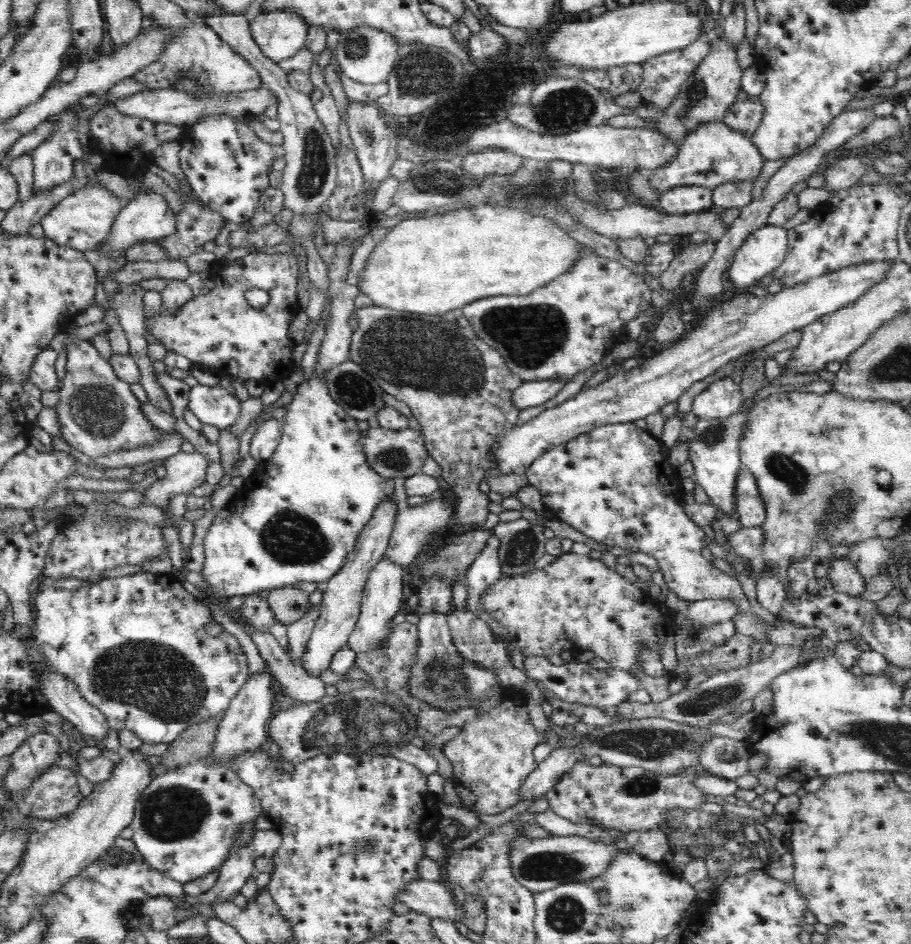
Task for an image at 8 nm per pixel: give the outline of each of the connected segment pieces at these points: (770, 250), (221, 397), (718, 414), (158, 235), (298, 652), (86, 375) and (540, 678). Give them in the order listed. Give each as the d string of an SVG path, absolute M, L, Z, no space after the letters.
M768 224L752 232L734 254L724 280L750 291L784 262L788 248L786 232L784 227Z
M198 383L189 396L190 410L199 421L219 429L226 429L238 420L241 404L237 396L228 394L221 386Z
M731 377L719 379L696 396L692 412L697 419L728 418L743 404L743 393Z
M147 188L140 192L134 199L130 200L126 206L122 207L119 215L116 216L110 236L107 241L98 248L106 257L125 256L127 250L134 244L143 241L156 241L172 236L177 231L177 213L174 213L168 202L160 194Z
M322 604L310 608L303 618L294 621L292 624L287 625L287 638L288 638L288 653L289 657L296 663L302 662L302 654L306 650L306 644L312 630L315 627L316 621L320 619L320 610L322 610Z
M68 335L66 343L68 362L63 386L60 388L60 401L55 410L58 416L61 438L73 449L90 458L110 456L114 452L140 448L144 444L156 444L156 427L142 415L141 403L131 391L131 386L121 381L109 362L104 360L90 341L83 341Z
M527 656L523 662L522 672L536 682L542 682L546 689L552 690L558 698L566 702L595 706L600 710L611 711L626 701L626 696L642 684L634 675L614 667L596 669L592 664L580 660L570 660L556 666L545 656Z

